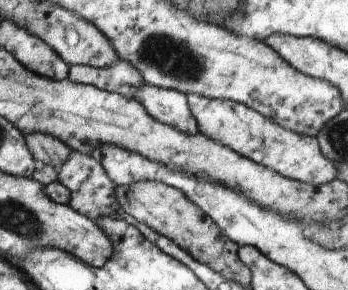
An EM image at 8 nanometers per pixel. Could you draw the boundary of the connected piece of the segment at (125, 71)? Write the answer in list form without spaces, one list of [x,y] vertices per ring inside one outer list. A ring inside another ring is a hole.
[[[127,61],[117,62],[109,68],[75,64],[68,72],[68,79],[74,83],[96,85],[110,93],[117,93],[133,99],[135,92],[145,83],[141,73]]]

